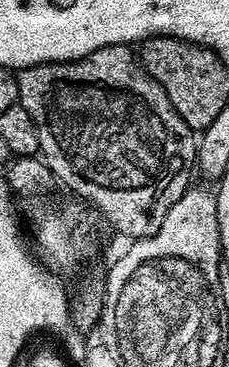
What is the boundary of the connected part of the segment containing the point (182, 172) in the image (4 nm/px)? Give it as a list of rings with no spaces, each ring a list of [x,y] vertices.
[[[129,45],[105,46],[88,56],[78,58],[75,62],[46,62],[43,66],[28,66],[19,73],[22,75],[17,75],[16,81],[18,83],[17,105],[24,107],[28,116],[35,122],[39,132],[41,153],[46,155],[52,153],[54,149],[58,149],[70,161],[72,169],[79,170],[88,181],[95,182],[98,186],[83,188],[83,196],[88,201],[94,202],[93,209],[95,211],[98,209],[120,233],[127,234],[127,239],[137,240],[155,234],[160,228],[168,208],[172,208],[172,204],[176,204],[176,200],[180,200],[184,196],[184,192],[190,189],[192,185],[190,169],[192,171],[195,169],[199,143],[196,141],[195,131],[191,130],[186,121],[180,117],[176,108],[172,108],[172,100],[168,100],[164,88],[160,88],[160,84],[145,70],[141,61],[136,57],[135,51],[133,54],[130,50],[133,49]]]

